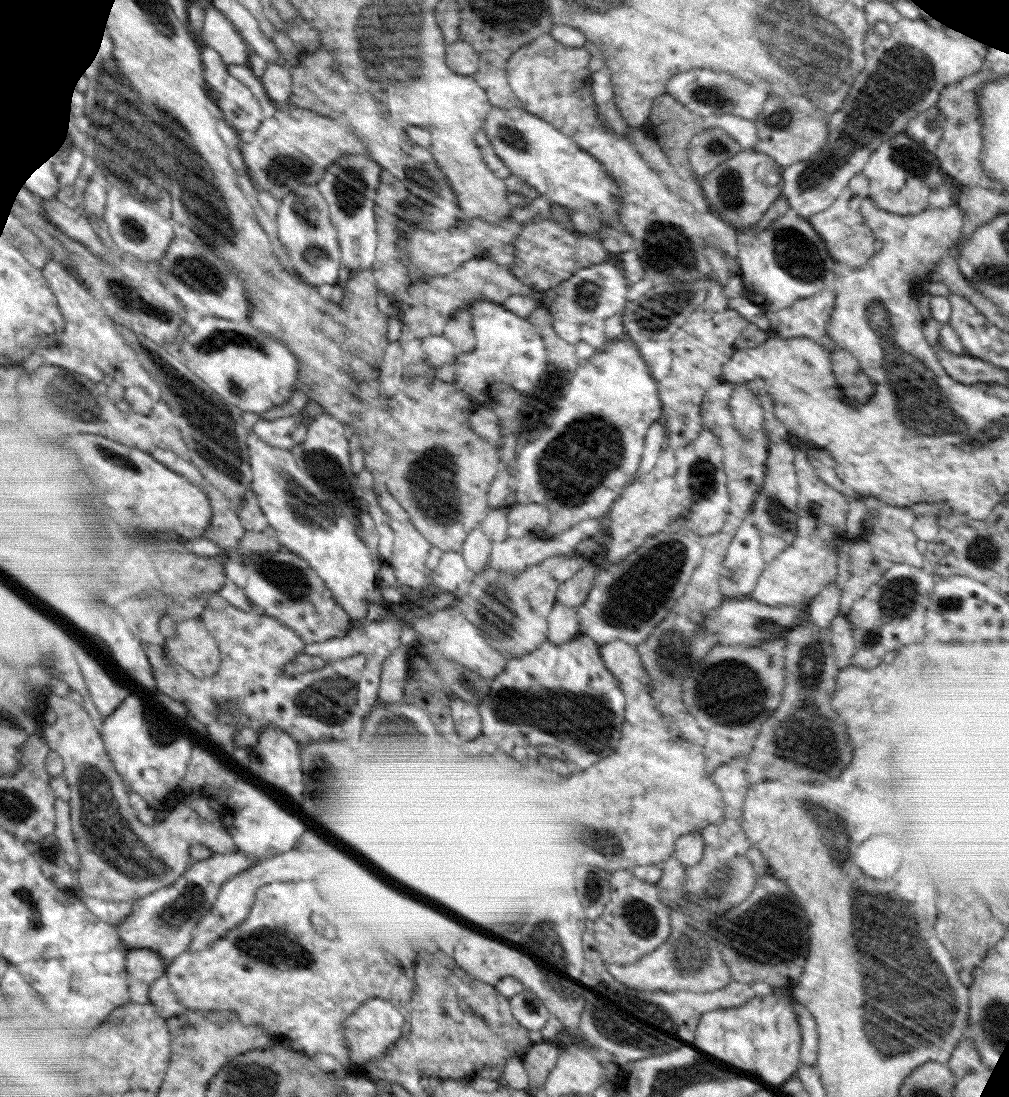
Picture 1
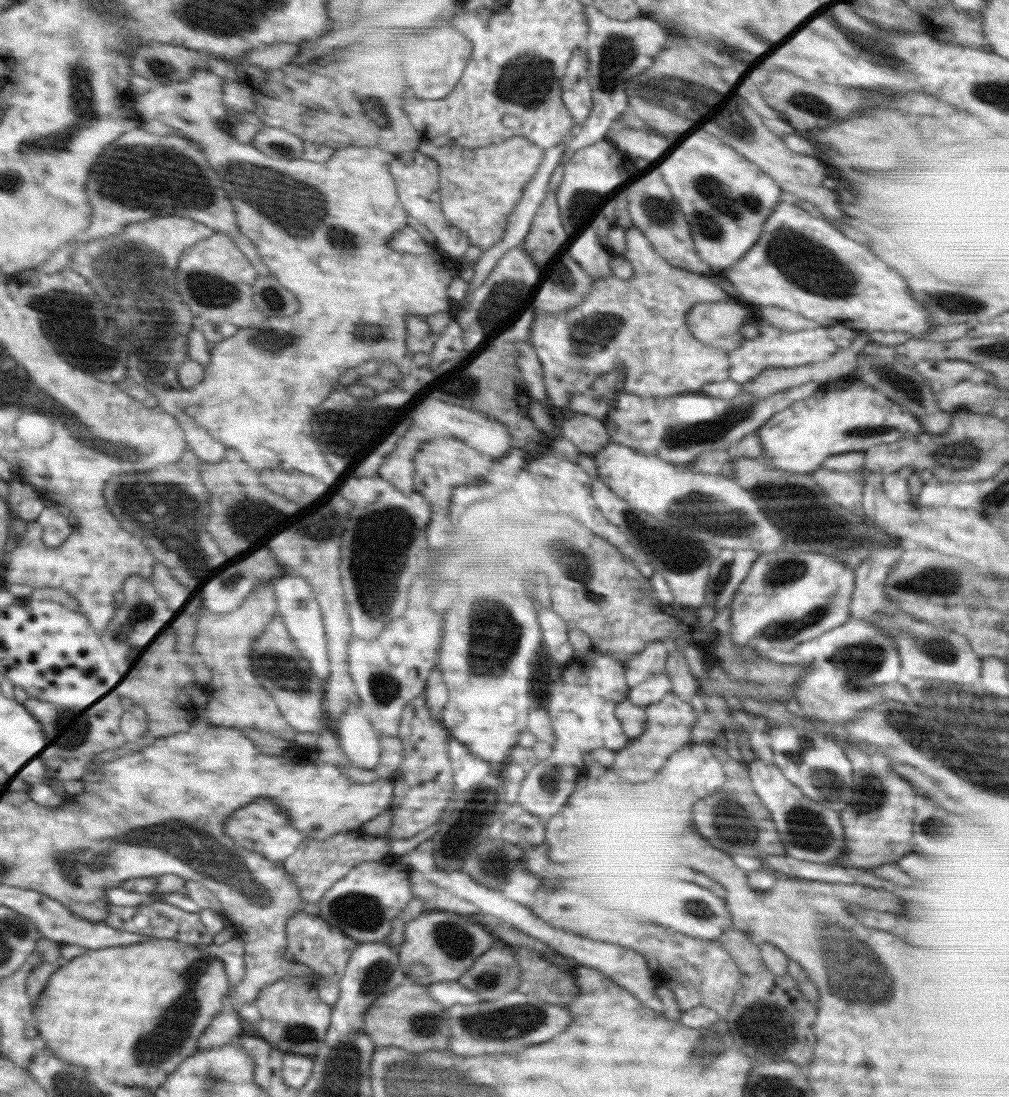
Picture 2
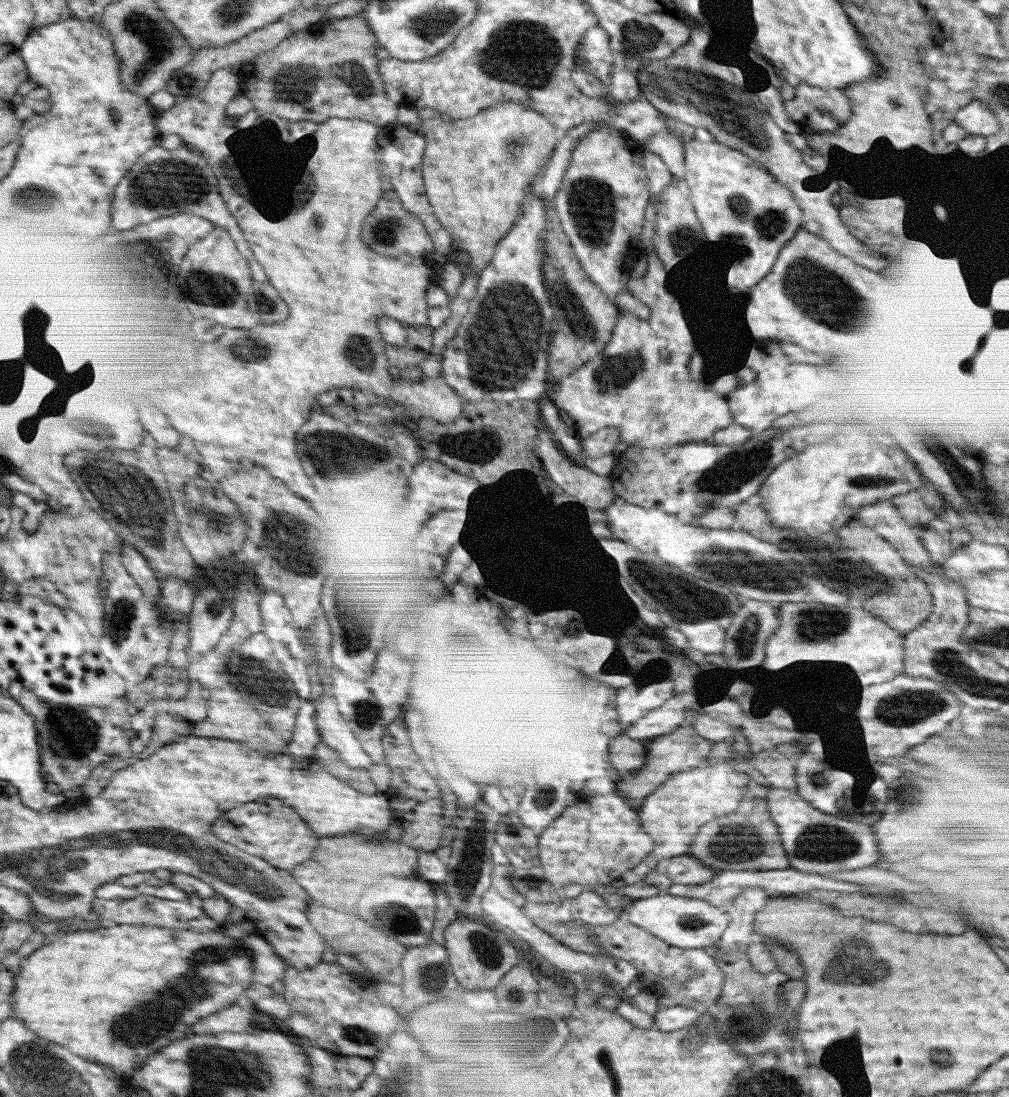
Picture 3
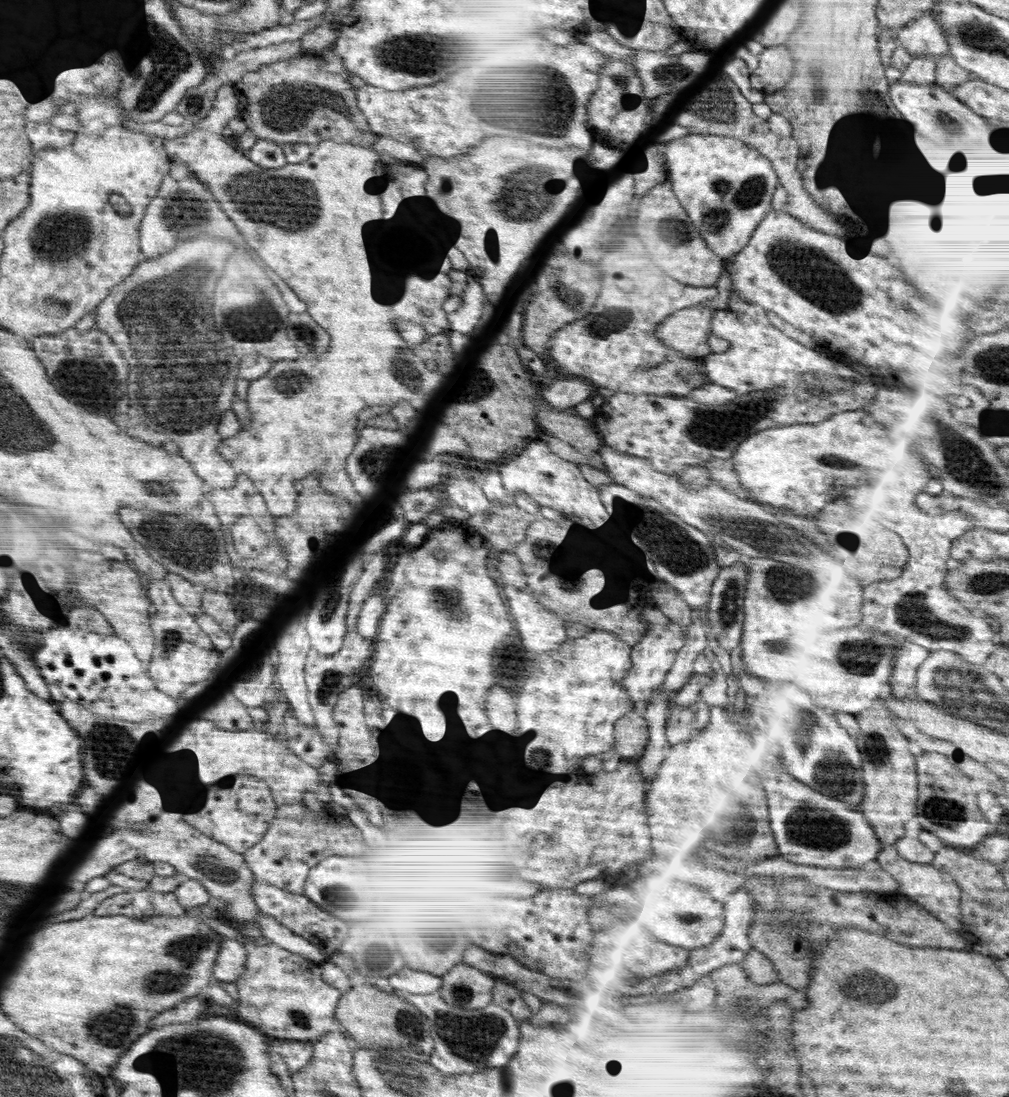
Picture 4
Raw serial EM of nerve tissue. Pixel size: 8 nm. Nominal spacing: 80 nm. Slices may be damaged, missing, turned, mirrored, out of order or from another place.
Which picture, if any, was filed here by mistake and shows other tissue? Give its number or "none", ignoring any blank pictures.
none

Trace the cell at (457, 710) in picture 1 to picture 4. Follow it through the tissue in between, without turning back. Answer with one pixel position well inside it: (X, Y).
(306, 224)

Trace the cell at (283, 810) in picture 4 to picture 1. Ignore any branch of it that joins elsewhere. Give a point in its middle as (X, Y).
(809, 317)

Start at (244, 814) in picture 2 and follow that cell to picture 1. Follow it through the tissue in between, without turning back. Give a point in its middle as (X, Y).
(857, 388)

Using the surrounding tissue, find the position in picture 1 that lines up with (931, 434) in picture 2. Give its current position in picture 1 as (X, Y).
(83, 433)

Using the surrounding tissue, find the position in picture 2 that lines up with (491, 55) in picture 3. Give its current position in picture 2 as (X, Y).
(496, 86)

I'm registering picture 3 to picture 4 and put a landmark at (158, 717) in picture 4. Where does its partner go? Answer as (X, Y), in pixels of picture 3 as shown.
(117, 699)

